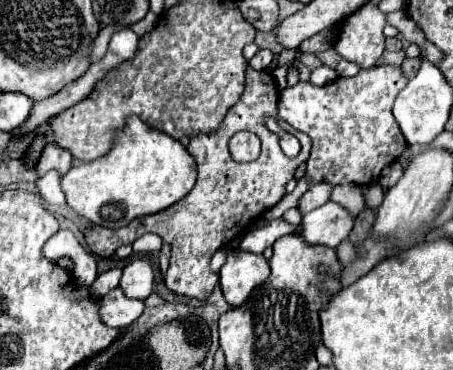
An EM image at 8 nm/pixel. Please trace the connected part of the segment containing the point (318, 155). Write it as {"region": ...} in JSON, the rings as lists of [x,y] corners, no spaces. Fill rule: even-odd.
{"region":[[[373,67],[359,71],[355,77],[337,77],[329,85],[313,85],[311,81],[299,81],[293,87],[287,87],[281,91],[279,101],[279,119],[293,125],[297,131],[303,131],[311,137],[313,149],[311,157],[307,159],[307,179],[311,185],[319,181],[327,181],[331,185],[341,183],[355,183],[355,185],[371,185],[377,183],[381,177],[381,171],[397,161],[401,153],[407,149],[405,137],[401,137],[399,125],[393,119],[391,107],[399,91],[407,85],[407,79],[401,75],[399,67]]]}

